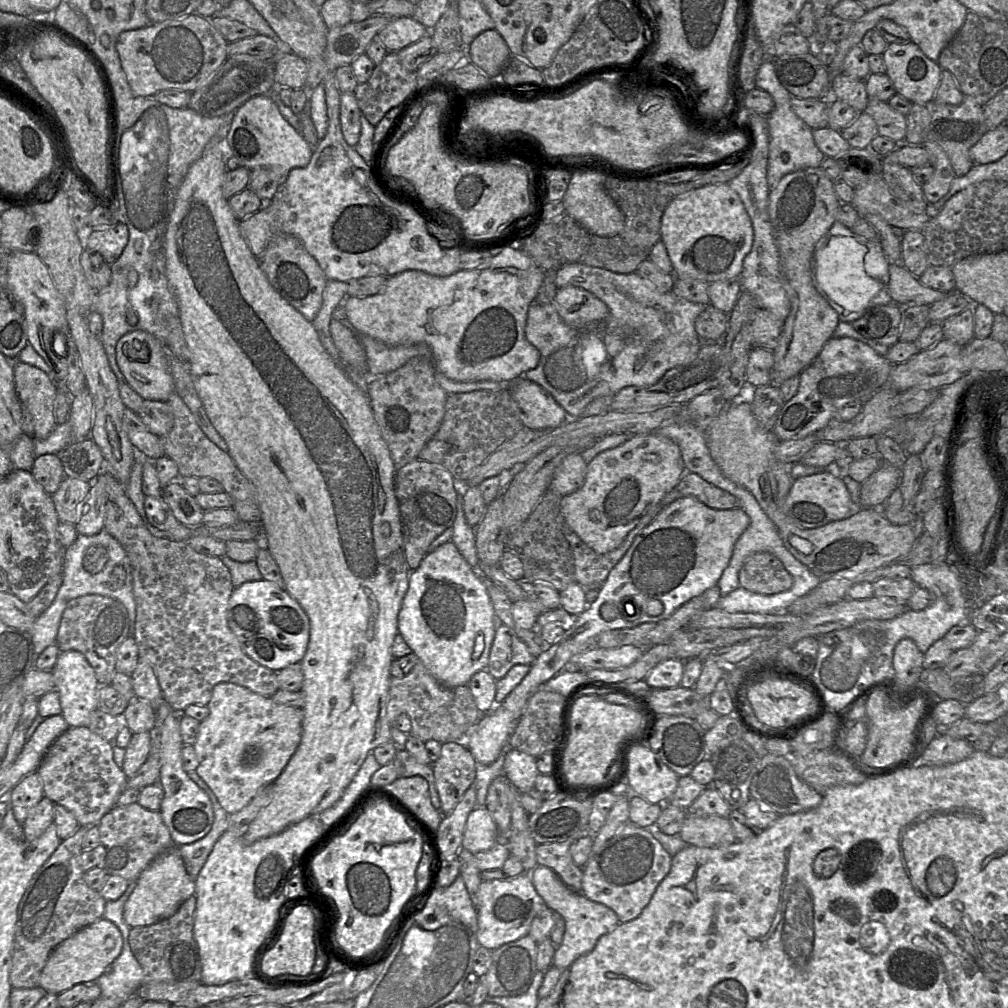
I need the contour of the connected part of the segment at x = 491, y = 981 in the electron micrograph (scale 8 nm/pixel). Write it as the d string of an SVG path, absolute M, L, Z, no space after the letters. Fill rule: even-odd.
M530 935L506 943L492 951L492 963L483 978L491 997L525 993L537 969L537 943Z

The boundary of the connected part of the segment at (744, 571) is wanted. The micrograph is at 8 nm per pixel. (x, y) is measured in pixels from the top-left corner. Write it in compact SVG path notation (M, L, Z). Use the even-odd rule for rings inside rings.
M758 552L749 556L739 571L740 587L763 595L785 592L793 586L793 577L786 570L783 563L773 554Z

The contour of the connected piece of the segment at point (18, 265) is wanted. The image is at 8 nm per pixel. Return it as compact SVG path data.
M9 252L8 284L14 298L24 306L28 344L33 346L50 367L51 373L47 375L53 376L54 381L64 380L68 372L68 359L54 353L51 338L55 331L68 333L69 327L64 299L56 289L47 266L35 252Z

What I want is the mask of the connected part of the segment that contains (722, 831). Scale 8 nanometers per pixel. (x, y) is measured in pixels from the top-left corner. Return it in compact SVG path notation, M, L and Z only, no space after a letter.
M686 816L680 837L689 846L716 847L729 845L737 841L728 817Z

